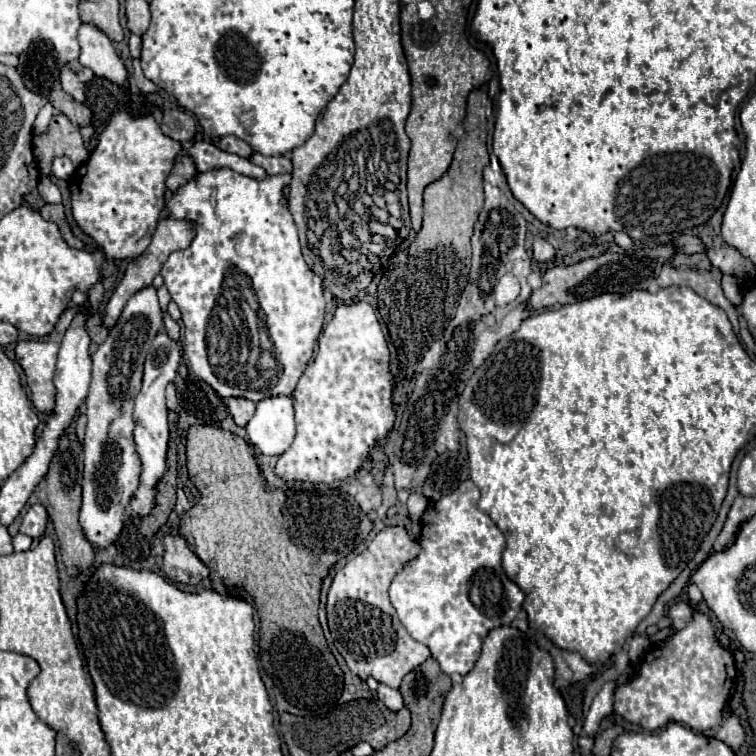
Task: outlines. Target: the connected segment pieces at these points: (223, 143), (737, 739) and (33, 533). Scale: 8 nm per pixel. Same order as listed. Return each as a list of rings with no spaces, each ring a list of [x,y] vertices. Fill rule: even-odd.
[[[223,136],[219,140],[219,148],[223,152],[231,152],[231,154],[237,154],[237,156],[243,156],[243,158],[249,158],[251,156],[251,146],[243,140],[239,140],[237,136]]]
[[[729,716],[721,726],[719,730],[713,734],[713,738],[717,740],[723,740],[731,750],[737,750],[745,744],[745,728],[741,724],[741,718],[739,716]]]
[[[33,504],[27,510],[27,514],[23,516],[21,532],[31,538],[39,538],[39,536],[43,536],[45,526],[47,526],[47,510],[43,508],[43,504]]]

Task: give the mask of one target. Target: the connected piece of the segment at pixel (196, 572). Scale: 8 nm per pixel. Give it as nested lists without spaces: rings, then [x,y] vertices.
[[[165,536],[165,556],[163,556],[163,572],[169,580],[195,586],[209,578],[209,568],[197,558],[197,554],[189,548],[183,536]]]

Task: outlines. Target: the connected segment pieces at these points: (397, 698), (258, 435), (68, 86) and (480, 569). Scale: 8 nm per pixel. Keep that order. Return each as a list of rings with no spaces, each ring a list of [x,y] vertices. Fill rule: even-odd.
[[[379,684],[377,694],[379,694],[379,700],[381,700],[389,710],[399,712],[399,710],[403,708],[403,698],[401,698],[401,692],[399,692],[399,690],[389,688],[389,686],[385,686],[385,684]]]
[[[269,396],[257,404],[257,410],[245,426],[249,442],[267,456],[283,454],[295,438],[293,402],[289,396]]]
[[[63,68],[63,72],[61,72],[61,86],[63,86],[63,90],[65,90],[73,100],[85,102],[83,84],[77,80],[77,74],[71,72],[69,68]]]
[[[467,480],[459,484],[459,488],[439,502],[427,506],[423,524],[421,524],[421,552],[419,556],[405,564],[405,568],[395,576],[389,596],[391,604],[397,610],[399,620],[407,628],[407,632],[417,640],[429,646],[431,656],[439,662],[445,674],[469,674],[475,660],[481,652],[481,642],[489,634],[489,630],[497,626],[507,626],[519,614],[525,594],[523,590],[511,582],[501,566],[501,552],[505,550],[505,536],[495,526],[495,522],[477,508],[479,488]]]

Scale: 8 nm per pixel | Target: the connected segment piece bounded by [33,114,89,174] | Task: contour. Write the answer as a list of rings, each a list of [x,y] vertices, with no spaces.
[[[57,114],[51,120],[47,132],[35,136],[33,154],[41,174],[51,174],[51,162],[57,156],[69,156],[75,166],[83,164],[89,156],[87,148],[83,146],[79,128],[63,114]]]

